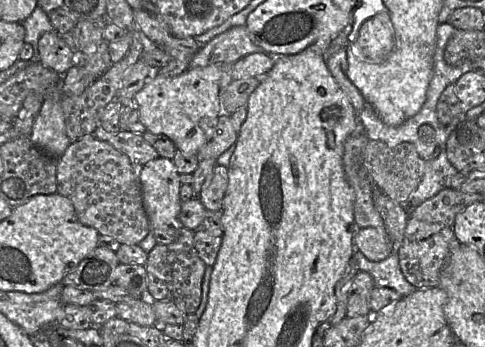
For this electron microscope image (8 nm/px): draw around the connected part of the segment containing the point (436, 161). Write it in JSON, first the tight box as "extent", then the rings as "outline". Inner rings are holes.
{"extent":[406,150,457,214],"outline":[[[442,150],[437,157],[427,161],[422,180],[410,195],[406,205],[408,213],[410,214],[414,207],[445,188],[445,179],[457,173],[457,169],[448,160],[445,150]]]}

